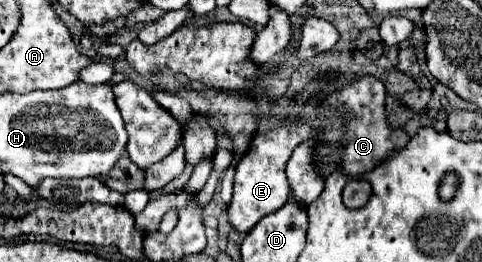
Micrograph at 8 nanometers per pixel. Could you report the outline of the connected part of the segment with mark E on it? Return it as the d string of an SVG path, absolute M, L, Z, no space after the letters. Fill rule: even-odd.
M262 118L260 120L260 134L252 140L250 152L240 160L236 168L236 178L234 178L234 198L228 206L228 222L232 228L238 232L246 234L250 232L264 216L280 210L288 198L290 190L286 190L286 162L292 156L292 150L302 144L304 140L314 138L316 130L308 128L306 124L294 124L294 122L282 122L274 118Z

